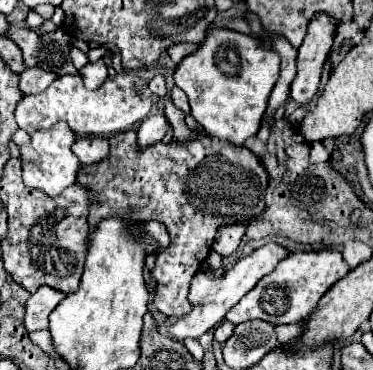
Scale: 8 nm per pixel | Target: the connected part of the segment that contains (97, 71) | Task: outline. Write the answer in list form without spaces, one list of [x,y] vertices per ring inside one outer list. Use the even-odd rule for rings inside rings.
[[[98,59],[96,63],[88,61],[80,71],[84,75],[84,85],[88,85],[88,89],[98,89],[104,83],[104,79],[108,77],[108,67],[104,59]]]

